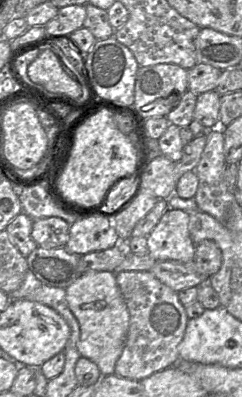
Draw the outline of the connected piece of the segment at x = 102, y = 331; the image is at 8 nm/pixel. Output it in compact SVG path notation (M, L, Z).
M110 271L85 272L65 291L68 307L80 326L80 338L77 342L79 354L94 362L102 376L114 374L129 330L129 311L116 282L116 274Z

